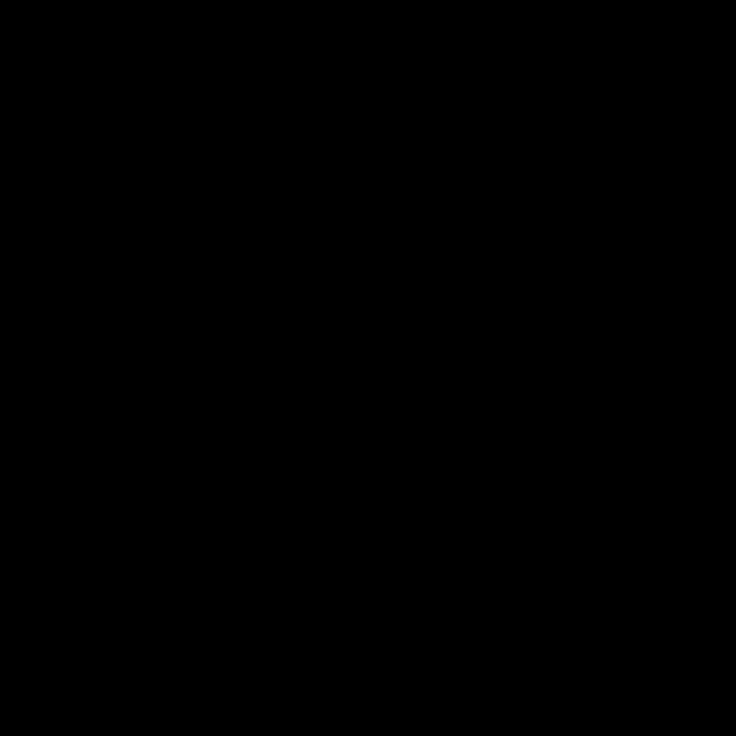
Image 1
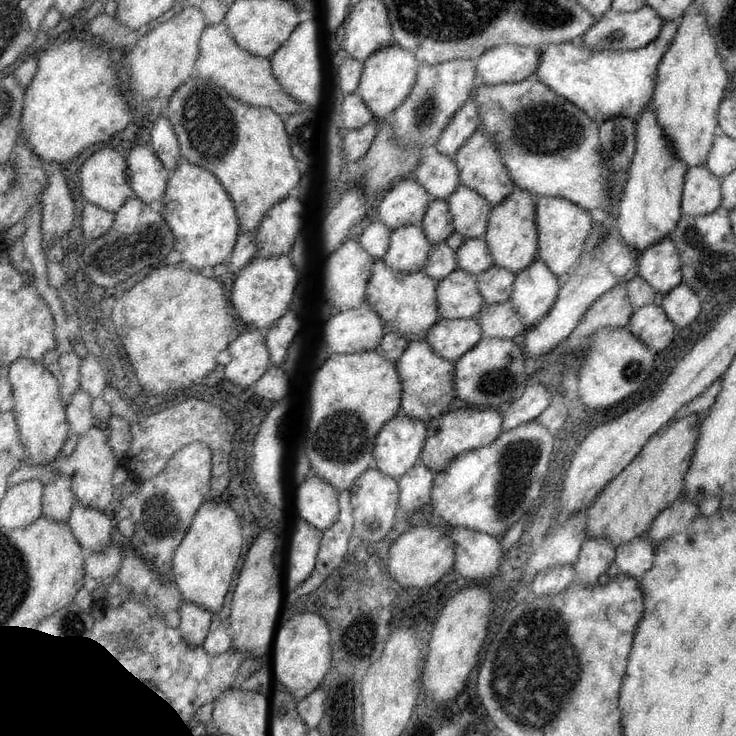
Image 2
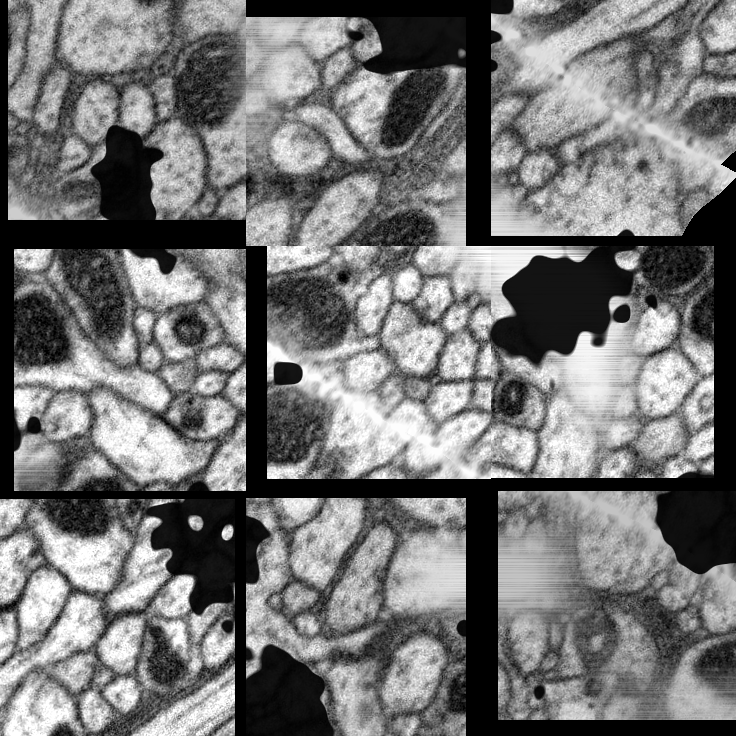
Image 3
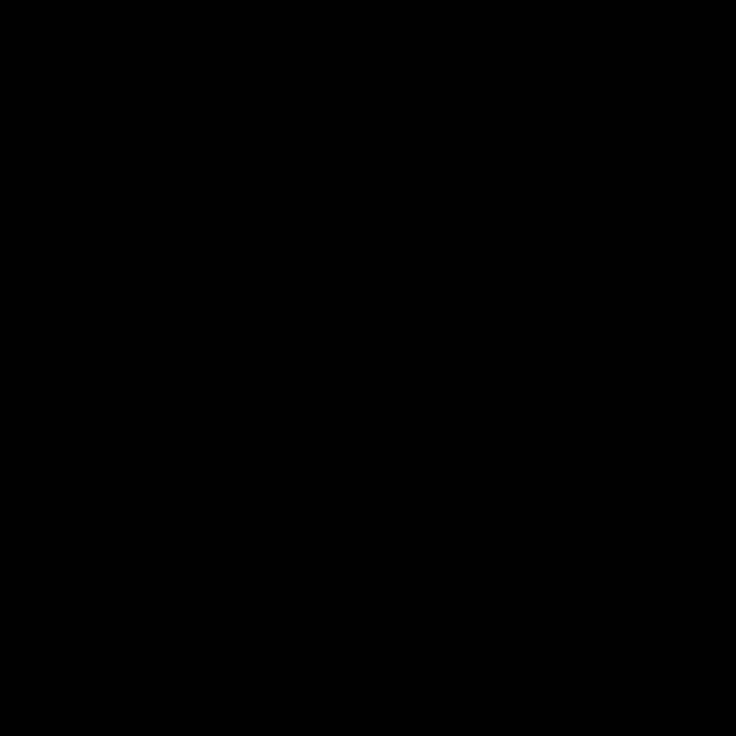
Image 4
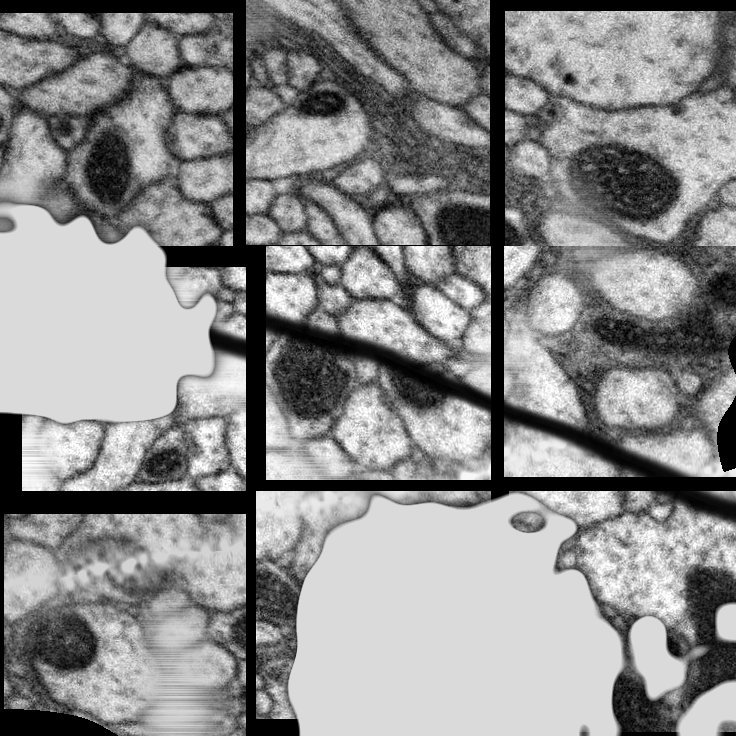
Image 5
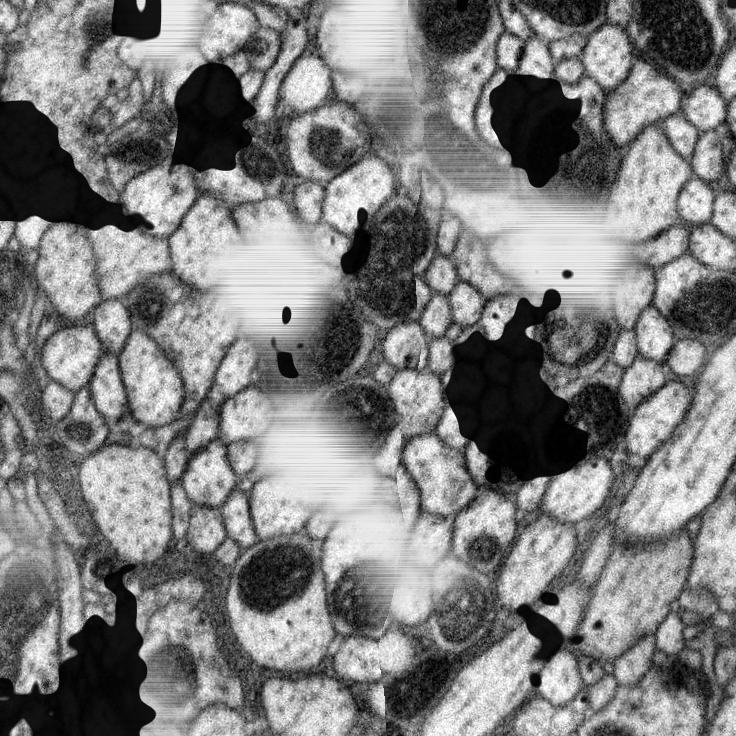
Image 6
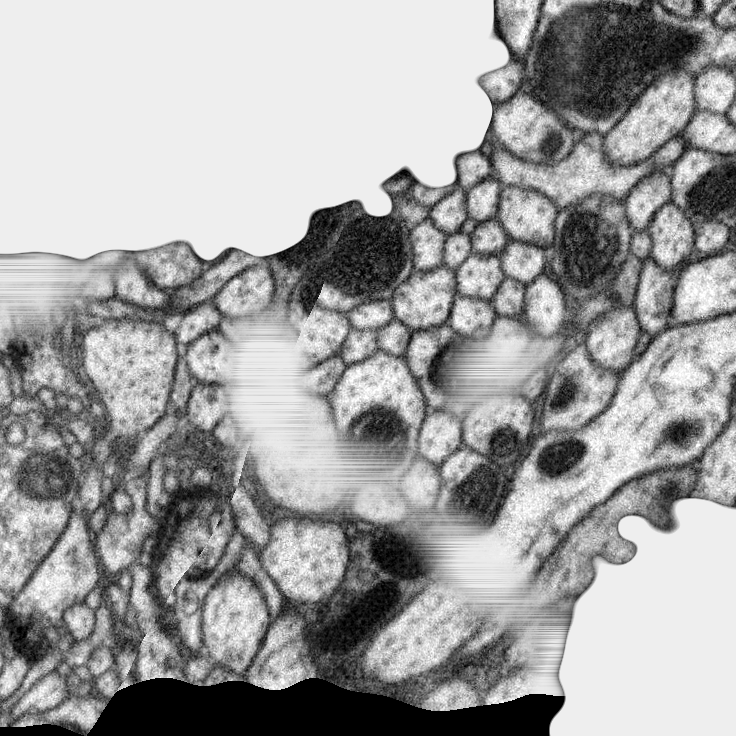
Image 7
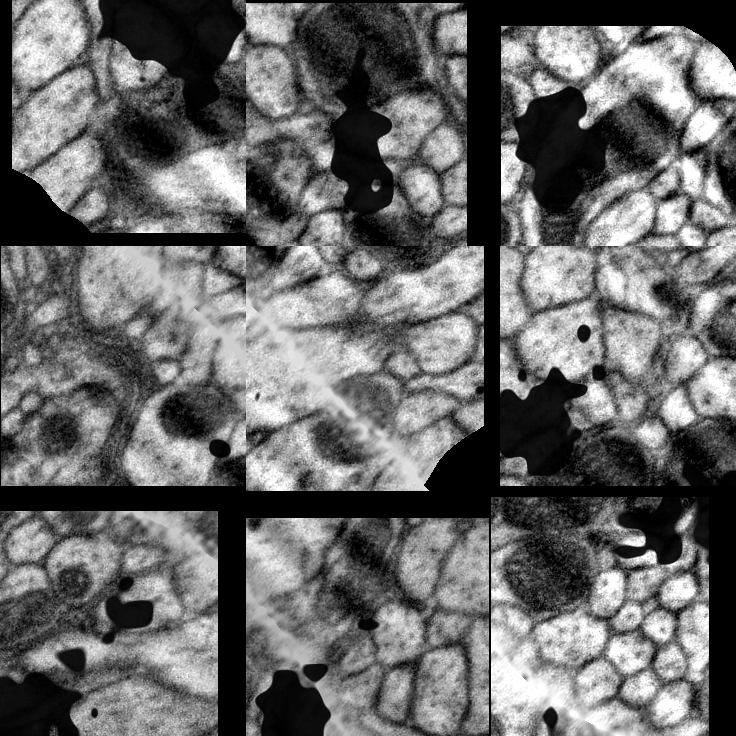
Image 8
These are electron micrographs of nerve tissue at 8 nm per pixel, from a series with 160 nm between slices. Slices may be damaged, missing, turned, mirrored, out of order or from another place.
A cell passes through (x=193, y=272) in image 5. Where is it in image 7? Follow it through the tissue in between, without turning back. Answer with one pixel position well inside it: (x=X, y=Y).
(x=483, y=200)

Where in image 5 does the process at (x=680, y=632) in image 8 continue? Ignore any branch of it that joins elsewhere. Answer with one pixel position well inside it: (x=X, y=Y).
(x=158, y=220)

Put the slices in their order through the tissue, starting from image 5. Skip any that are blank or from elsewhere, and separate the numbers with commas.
5, 3, 2, 6, 8, 7

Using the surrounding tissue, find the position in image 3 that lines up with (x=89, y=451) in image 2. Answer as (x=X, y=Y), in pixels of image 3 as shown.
(x=516, y=637)

